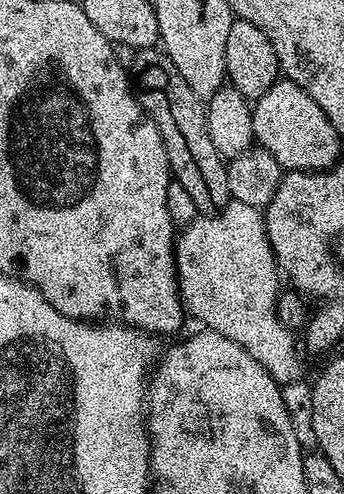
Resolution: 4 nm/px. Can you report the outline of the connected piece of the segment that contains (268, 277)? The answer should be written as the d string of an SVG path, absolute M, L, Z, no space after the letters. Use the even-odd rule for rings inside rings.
M232 201L221 213L199 215L178 234L175 243L175 267L179 270L179 288L188 314L200 321L200 326L233 339L253 359L265 367L265 371L280 386L300 380L299 353L295 350L296 334L285 328L277 319L275 304L281 292L281 270L275 263L275 252L267 238L267 223L264 214L249 207L249 203Z

